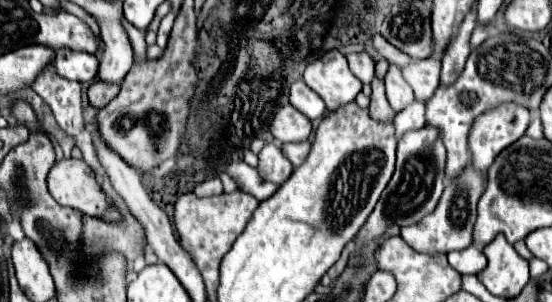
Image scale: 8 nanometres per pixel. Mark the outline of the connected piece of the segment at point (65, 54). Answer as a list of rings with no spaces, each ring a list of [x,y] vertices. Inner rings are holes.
[[[56,49],[56,61],[52,61],[56,73],[70,81],[92,81],[98,73],[98,59],[84,51],[70,51],[70,49]]]

